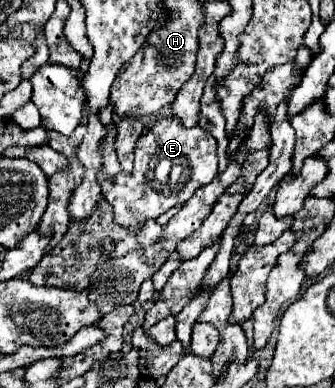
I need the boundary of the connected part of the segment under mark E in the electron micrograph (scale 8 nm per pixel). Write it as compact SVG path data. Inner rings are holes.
M163 118L135 144L135 168L131 174L119 172L107 178L103 186L105 200L113 206L115 222L139 232L147 220L157 220L177 202L187 202L197 188L217 176L217 142L211 134L195 128L183 128L179 120Z

